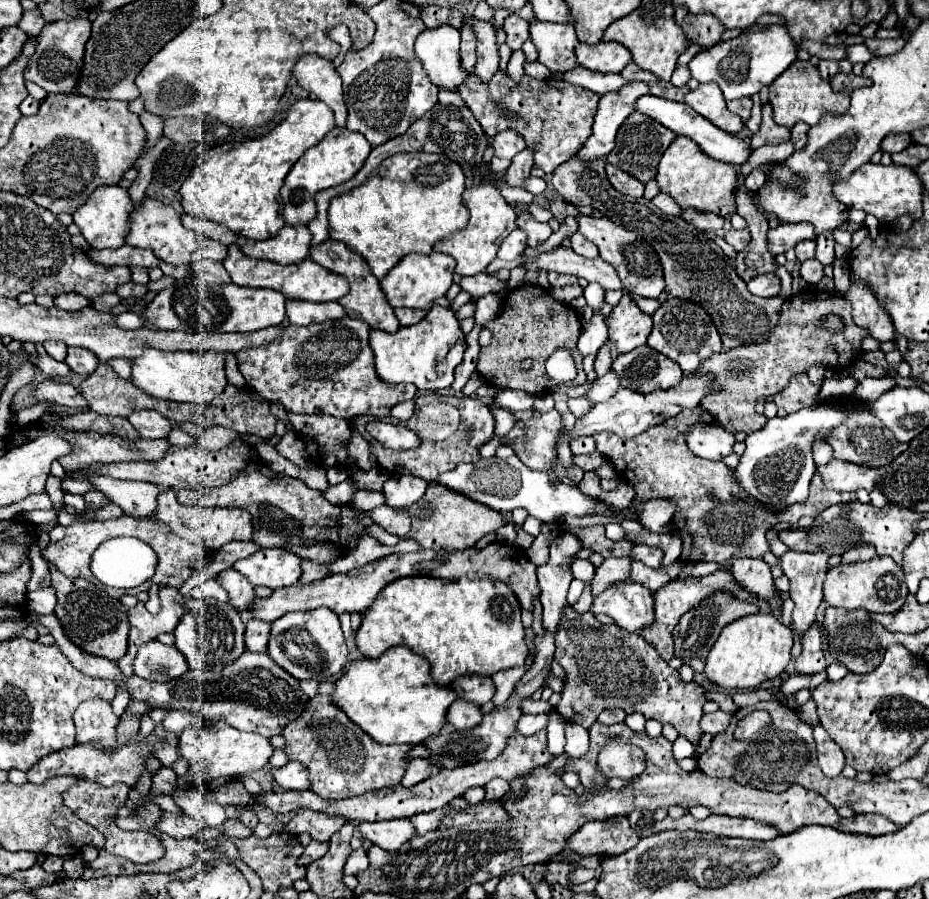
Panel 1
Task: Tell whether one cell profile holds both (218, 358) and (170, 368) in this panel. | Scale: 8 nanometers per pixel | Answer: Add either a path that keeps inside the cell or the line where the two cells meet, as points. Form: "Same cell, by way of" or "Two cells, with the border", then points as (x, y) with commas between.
Same cell, by way of (170, 370)

